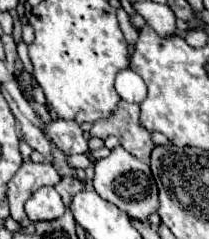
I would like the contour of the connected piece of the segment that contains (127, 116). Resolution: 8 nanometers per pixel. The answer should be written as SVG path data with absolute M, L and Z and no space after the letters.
M119 101L115 115L97 121L91 127L91 137L107 139L109 135L115 135L123 149L135 155L141 161L149 161L151 149L155 143L151 141L151 135L143 125L139 125L139 105L137 103L125 103Z

